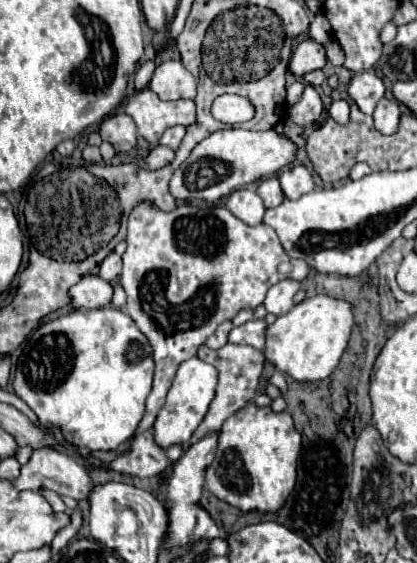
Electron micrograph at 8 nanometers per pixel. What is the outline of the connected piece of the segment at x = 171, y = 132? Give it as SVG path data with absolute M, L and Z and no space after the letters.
M173 126L173 128L165 130L165 134L161 136L161 142L159 144L171 146L173 150L177 150L179 144L181 144L181 140L183 140L183 136L185 136L185 132L187 132L185 126Z

